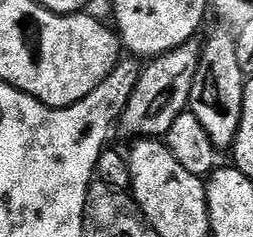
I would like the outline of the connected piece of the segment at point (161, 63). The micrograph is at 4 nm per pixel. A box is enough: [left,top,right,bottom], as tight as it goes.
[119,40,202,139]

